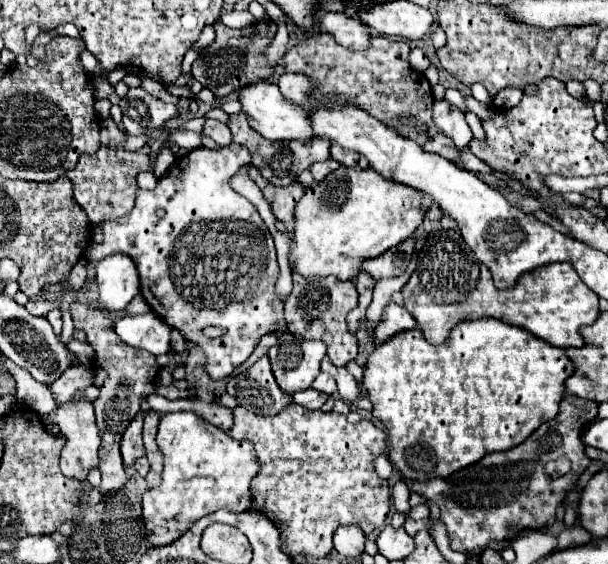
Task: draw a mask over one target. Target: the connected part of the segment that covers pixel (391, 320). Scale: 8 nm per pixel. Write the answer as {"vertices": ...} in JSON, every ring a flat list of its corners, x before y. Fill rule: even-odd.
{"vertices":[[390,304,384,310,384,318,376,326,376,342,386,342,394,334,400,334,402,330,412,330,412,328,416,328,416,320,408,314,408,310,398,304]]}

